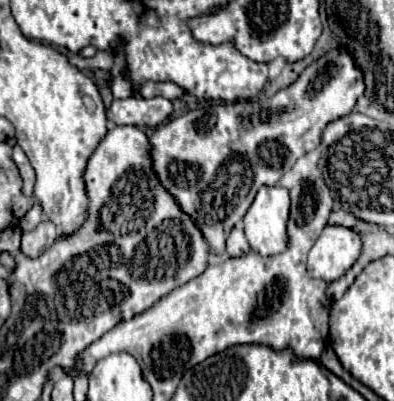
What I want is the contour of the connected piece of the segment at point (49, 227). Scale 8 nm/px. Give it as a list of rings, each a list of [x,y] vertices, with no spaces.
[[[43,220],[35,230],[25,232],[21,238],[21,250],[29,258],[41,256],[57,240],[57,226],[51,220]]]

